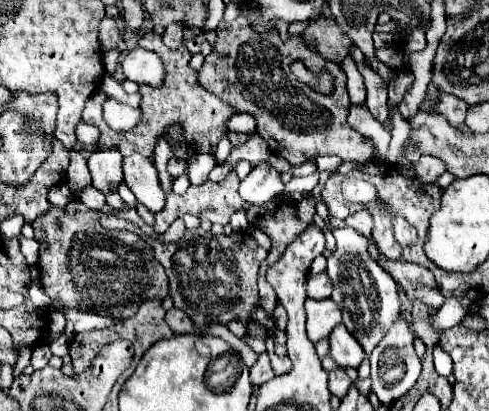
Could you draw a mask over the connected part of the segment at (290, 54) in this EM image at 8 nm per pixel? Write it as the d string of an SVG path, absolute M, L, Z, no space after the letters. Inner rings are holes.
M238 16L236 22L234 22L234 28L222 28L222 24L216 28L216 48L210 56L206 56L204 60L204 66L200 68L198 72L198 80L200 84L216 94L220 100L228 102L236 112L248 112L256 118L256 130L258 134L270 144L272 152L276 156L282 156L284 160L288 160L292 166L302 166L308 158L312 156L320 156L320 154L334 154L334 156L340 156L344 160L354 160L354 162L360 162L362 166L368 166L376 160L376 146L372 140L360 136L356 130L348 128L348 122L346 122L346 114L344 114L344 108L346 108L346 100L348 98L348 92L346 92L346 74L342 72L342 68L330 68L330 66L324 66L328 68L334 78L336 78L336 88L330 96L324 96L316 90L312 90L310 86L302 84L290 70L290 62L294 60L314 60L314 62L320 62L320 64L326 64L328 60L322 58L318 52L312 52L306 48L306 44L300 40L302 36L300 34L288 34L286 42L282 42L282 36L280 36L280 30L270 30L266 32L264 36L252 32L250 24L248 24L248 18L246 16Z

